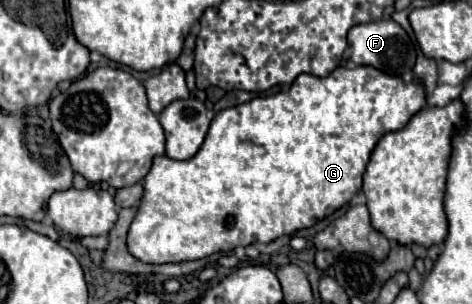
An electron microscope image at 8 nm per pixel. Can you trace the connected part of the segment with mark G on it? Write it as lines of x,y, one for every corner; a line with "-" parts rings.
362,65
362,67
352,67
352,69
338,67
328,77
322,77
322,79
314,77
314,75
300,75
300,77
296,77
296,81
290,85
288,91
280,91
276,95
266,95
266,97
256,97
248,103
224,109
214,117
204,145
200,147
200,151
192,159
174,161
164,155
164,157
156,157
152,161
152,169
144,179
146,191
142,197
142,205
138,209
136,221
132,221
130,231
128,231
128,249
134,257
138,257
144,263
180,263
180,261
190,261
190,259
204,259
204,257
218,253
218,251
232,251
238,245
246,247
252,243
270,243
278,237
308,229
314,223
318,223
318,221
326,219
328,215
332,215
334,211
338,211
340,207
344,207
362,189
362,173
366,169
366,163
368,163
370,153
372,153
374,145
378,143
378,139
390,131
400,131
410,121
410,117
424,107
426,107
426,91
420,81
404,83
396,75
386,75
374,67

